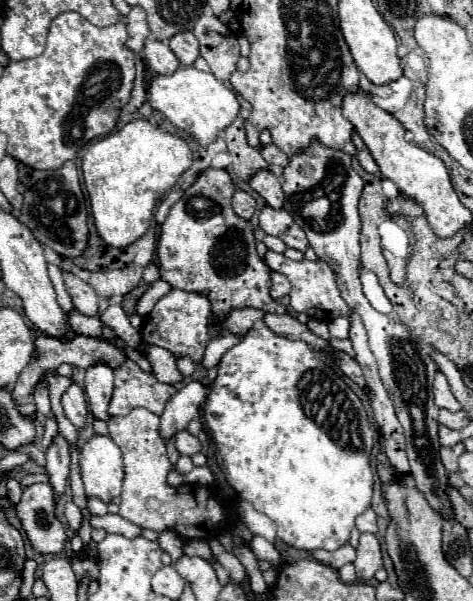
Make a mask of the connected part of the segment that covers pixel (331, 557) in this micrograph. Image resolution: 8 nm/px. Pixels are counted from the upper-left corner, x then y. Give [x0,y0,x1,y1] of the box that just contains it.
[313,544,357,570]

